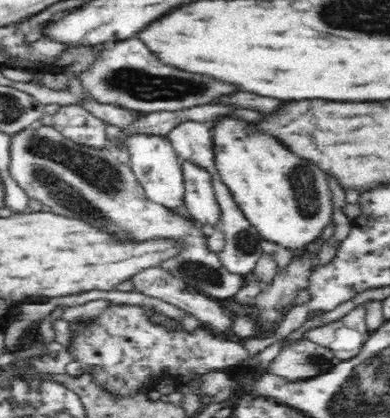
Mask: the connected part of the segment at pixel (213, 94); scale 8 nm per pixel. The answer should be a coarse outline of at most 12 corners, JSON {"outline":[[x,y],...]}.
{"outline":[[139,38],[79,74],[93,100],[181,112],[239,90],[161,62]]}

